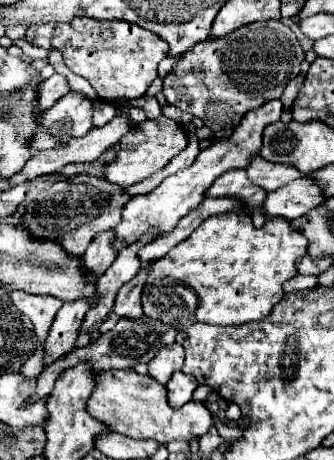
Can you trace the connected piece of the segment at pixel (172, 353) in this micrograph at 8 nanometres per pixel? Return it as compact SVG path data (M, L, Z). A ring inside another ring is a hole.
M170 344L164 346L150 362L148 362L148 374L160 382L166 384L170 380L170 376L180 370L184 364L184 348L180 344Z

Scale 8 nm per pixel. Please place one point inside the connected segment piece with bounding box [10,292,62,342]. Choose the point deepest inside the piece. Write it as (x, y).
(41, 310)

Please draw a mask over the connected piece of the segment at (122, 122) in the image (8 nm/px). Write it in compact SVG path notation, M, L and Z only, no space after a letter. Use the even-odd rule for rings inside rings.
M116 116L112 122L108 122L106 126L102 128L92 128L86 136L82 138L72 138L68 144L56 144L56 148L50 148L50 150L44 150L40 152L38 156L32 156L28 160L28 164L16 172L16 176L12 176L8 182L10 186L18 186L18 184L24 184L24 182L30 182L34 178L40 178L40 176L46 176L46 174L52 174L52 172L58 172L60 168L68 166L68 164L86 164L86 162L94 162L98 160L104 152L116 152L116 148L120 148L120 140L124 138L126 132L132 132L132 128L138 128L138 124L134 120L130 120L128 116Z

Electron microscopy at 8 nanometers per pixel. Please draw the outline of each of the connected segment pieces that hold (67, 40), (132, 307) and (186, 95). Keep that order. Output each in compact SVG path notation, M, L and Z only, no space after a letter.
M74 18L72 24L38 24L38 28L28 28L26 30L26 38L40 48L58 48L64 54L64 62L66 66L86 78L92 88L96 90L96 94L100 96L100 100L106 102L116 102L118 98L138 98L144 96L150 82L158 76L158 64L160 60L166 58L168 54L168 44L164 44L164 40L160 40L160 36L136 26L136 24L126 24L120 20L92 20L92 18Z
M150 262L146 268L142 268L134 278L132 282L124 284L118 294L116 294L116 302L114 302L114 312L118 316L126 316L126 318L140 318L144 316L142 312L142 288L144 288L144 280L150 272L154 262Z
M264 20L264 22L252 22L244 28L230 32L224 38L208 38L196 48L188 50L186 54L180 54L178 62L172 66L170 74L164 78L164 96L166 100L180 108L182 112L190 112L196 118L200 118L208 128L214 132L228 132L234 130L242 116L266 104L268 100L280 98L284 92L284 84L290 82L300 74L300 62L304 60L304 52L296 40L296 34L280 20Z

